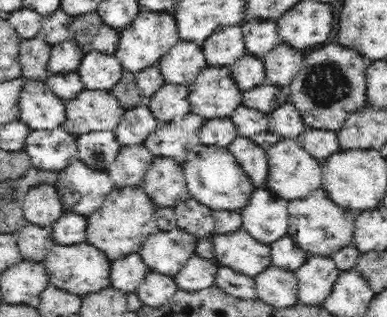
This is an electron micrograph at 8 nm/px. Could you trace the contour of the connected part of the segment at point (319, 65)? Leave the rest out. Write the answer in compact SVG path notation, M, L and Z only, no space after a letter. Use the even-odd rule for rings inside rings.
M330 43L304 59L303 66L290 84L290 100L299 109L306 128L337 132L348 115L368 105L366 67L356 49L340 43Z

